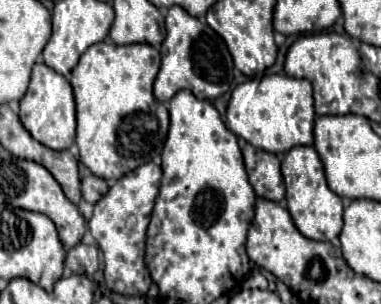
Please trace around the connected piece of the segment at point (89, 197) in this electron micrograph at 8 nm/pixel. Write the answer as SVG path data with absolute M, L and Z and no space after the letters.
M89 174L89 176L83 178L81 194L83 194L83 200L85 200L85 202L95 204L95 202L105 194L105 192L107 192L107 182L105 182L103 178L93 176L93 174Z

